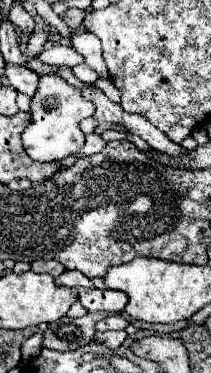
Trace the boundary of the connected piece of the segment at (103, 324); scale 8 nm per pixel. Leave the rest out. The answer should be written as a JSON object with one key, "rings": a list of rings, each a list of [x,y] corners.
{"rings":[[[108,316],[100,322],[96,322],[98,330],[124,330],[128,326],[128,320],[122,316]]]}

